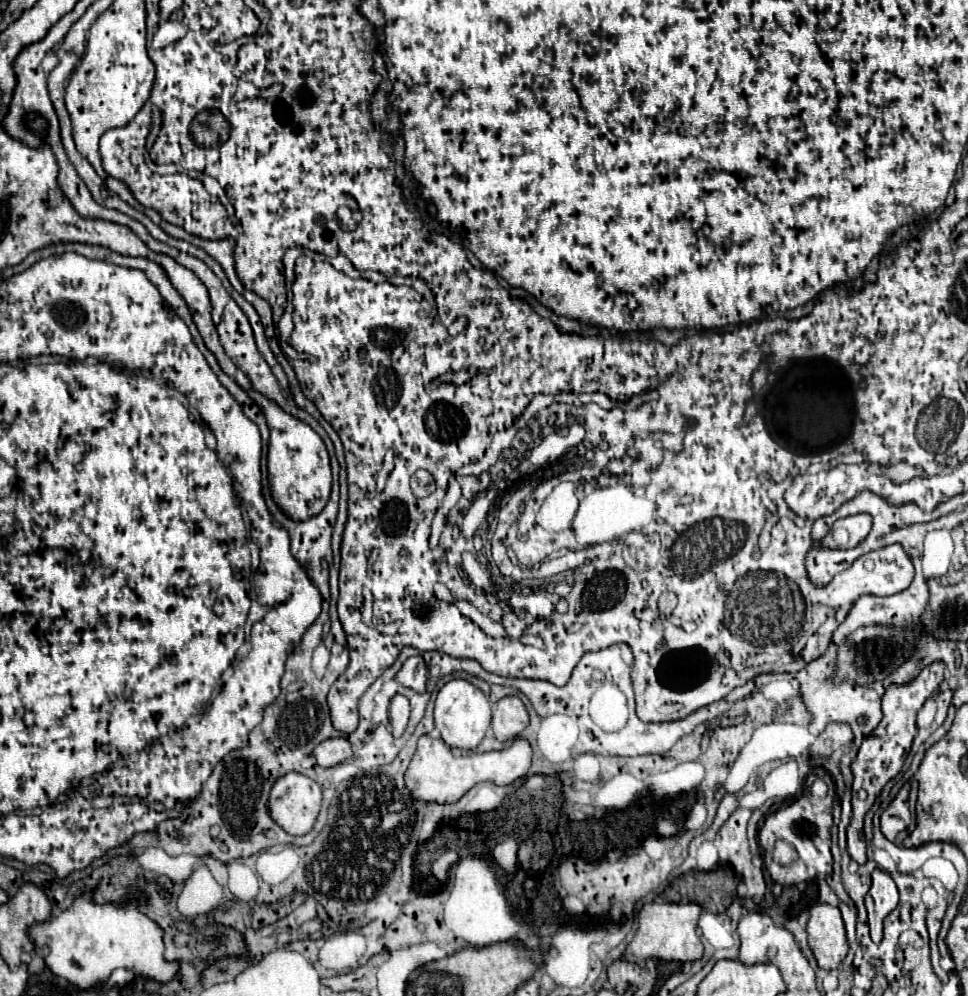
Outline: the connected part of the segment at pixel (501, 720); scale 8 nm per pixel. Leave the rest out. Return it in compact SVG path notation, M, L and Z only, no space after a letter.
M504 697L492 707L492 729L498 741L510 741L528 727L528 711L520 697Z

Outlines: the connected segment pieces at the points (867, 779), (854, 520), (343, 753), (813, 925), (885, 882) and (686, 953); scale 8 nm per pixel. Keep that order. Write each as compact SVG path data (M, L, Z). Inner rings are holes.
M934 661L928 667L924 667L910 683L906 685L890 685L882 697L882 723L880 723L880 733L874 731L872 735L864 737L856 759L852 761L852 817L848 825L848 853L854 861L864 863L866 859L866 839L862 833L862 821L866 811L874 805L876 795L880 795L882 787L898 775L898 771L904 765L904 759L912 747L912 739L918 731L916 727L916 713L924 705L924 701L938 689L938 685L944 679L944 663Z
M864 513L838 519L832 525L828 537L824 539L824 545L832 549L856 547L862 539L866 539L866 535L870 533L870 527L872 527L872 519Z
M332 737L332 739L322 741L314 749L314 757L320 767L334 767L334 765L350 759L352 749L350 749L350 743L346 737Z
M824 903L812 905L806 933L818 965L826 971L838 969L848 953L848 939L840 909Z
M874 869L872 887L870 887L864 903L867 909L867 923L871 939L874 943L880 943L884 917L888 913L892 913L898 905L898 889L896 889L896 883L890 877L890 873L886 873L882 869Z
M646 903L638 911L638 931L626 947L624 957L636 959L664 959L664 961L696 961L702 957L702 941L696 935L702 907L696 903Z

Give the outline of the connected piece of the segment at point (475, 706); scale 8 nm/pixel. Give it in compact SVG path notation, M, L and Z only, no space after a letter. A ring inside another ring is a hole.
M462 679L448 681L438 691L438 697L434 703L434 723L446 745L450 745L454 749L472 751L480 745L480 741L484 739L484 733L490 725L490 701L478 687L474 687L468 681L462 681Z

